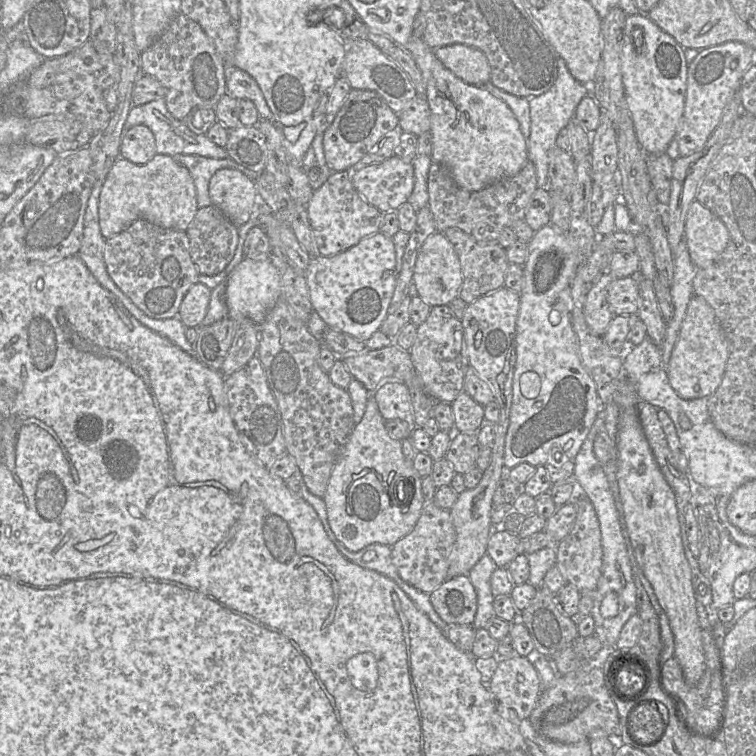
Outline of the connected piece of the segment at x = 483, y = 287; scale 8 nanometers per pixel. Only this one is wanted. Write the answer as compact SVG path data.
M456 227L447 228L443 233L452 243L460 261L462 285L458 297L461 300L470 304L479 297L497 291L504 286L505 273L509 262L506 249L498 244L497 240L478 241Z

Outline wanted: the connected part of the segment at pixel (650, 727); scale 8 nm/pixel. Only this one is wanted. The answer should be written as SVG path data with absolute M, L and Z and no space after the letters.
M644 701L628 716L628 729L635 742L642 745L656 743L662 737L665 723L656 707L656 701Z

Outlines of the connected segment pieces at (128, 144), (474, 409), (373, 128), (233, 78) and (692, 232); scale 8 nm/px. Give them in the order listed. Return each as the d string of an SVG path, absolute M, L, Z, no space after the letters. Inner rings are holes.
M136 125L124 133L120 145L121 158L137 165L144 165L156 154L155 137L147 126Z
M464 391L451 403L451 407L456 432L477 433L485 423L484 406Z
M351 89L333 122L323 133L326 164L332 172L346 171L371 152L390 131L399 127L399 116L375 91Z
M234 67L228 71L226 92L235 99L251 100L259 112L260 119L272 120L271 110L258 83L244 70Z
M694 200L687 212L684 240L695 266L706 268L727 247L729 233L715 214Z

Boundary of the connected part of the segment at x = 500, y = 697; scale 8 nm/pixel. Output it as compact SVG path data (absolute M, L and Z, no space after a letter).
M514 653L507 659L499 659L488 689L497 702L513 709L518 719L529 718L542 691L533 657Z

